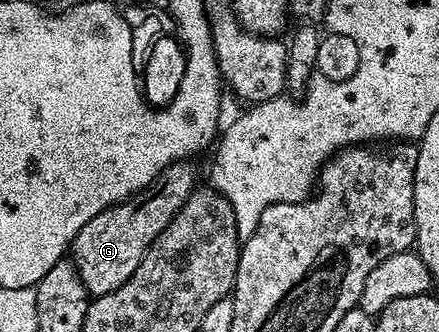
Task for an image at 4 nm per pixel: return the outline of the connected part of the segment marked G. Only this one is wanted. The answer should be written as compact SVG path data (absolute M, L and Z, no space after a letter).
M187 159L175 160L169 168L161 170L160 177L147 184L143 190L135 192L121 204L115 204L102 210L102 214L90 218L90 222L86 222L86 226L82 226L82 230L78 230L70 249L70 256L86 286L89 297L95 298L118 290L118 286L122 286L122 282L126 282L130 278L130 274L134 274L134 270L138 270L142 258L150 250L150 246L156 241L158 234L162 234L162 230L166 230L168 223L175 218L178 210L198 187L196 172L188 164L191 163Z

